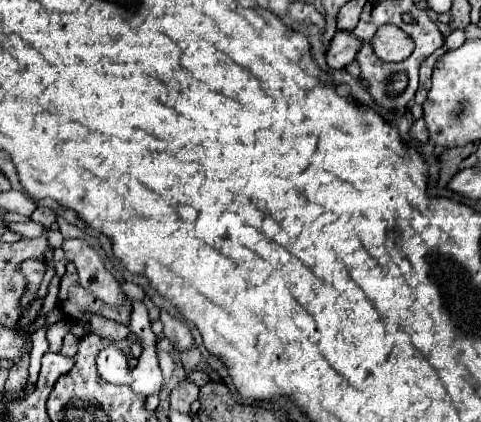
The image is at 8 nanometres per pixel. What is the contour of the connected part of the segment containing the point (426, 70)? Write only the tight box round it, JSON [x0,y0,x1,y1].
[416,47,446,105]

